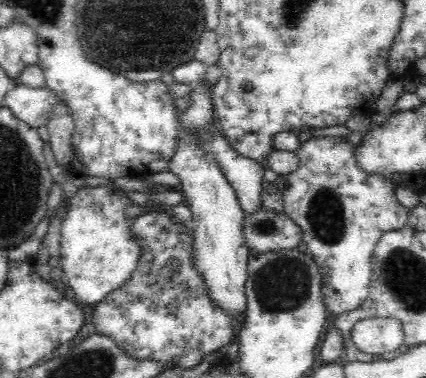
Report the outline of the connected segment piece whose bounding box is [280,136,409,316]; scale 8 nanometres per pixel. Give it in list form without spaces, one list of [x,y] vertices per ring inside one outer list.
[[[328,136],[302,142],[296,150],[298,168],[288,176],[280,176],[286,184],[282,191],[284,197],[284,215],[296,222],[303,233],[307,252],[318,264],[322,275],[320,292],[322,302],[330,314],[352,312],[362,306],[371,290],[372,252],[380,238],[389,231],[401,230],[408,225],[409,209],[396,199],[391,182],[381,176],[364,174],[353,160],[355,145],[342,137]]]

